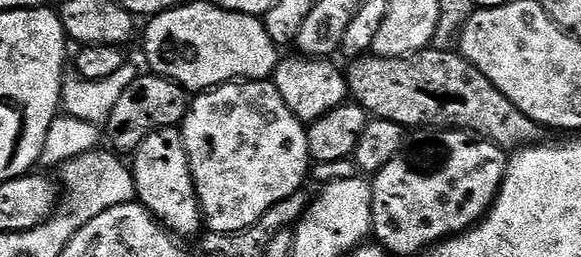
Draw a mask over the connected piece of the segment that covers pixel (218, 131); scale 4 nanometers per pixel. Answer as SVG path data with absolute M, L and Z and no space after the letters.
M246 80L244 82L234 82L231 84L220 84L217 88L211 88L208 92L202 92L192 97L189 109L185 115L185 120L180 124L183 146L187 150L187 158L191 166L191 174L195 182L197 191L197 201L201 204L201 214L203 224L208 231L234 233L241 232L259 221L259 218L266 214L267 210L275 206L276 203L283 202L284 199L291 198L297 191L304 189L307 177L310 175L311 157L309 154L309 134L306 125L283 102L279 90L269 80Z

